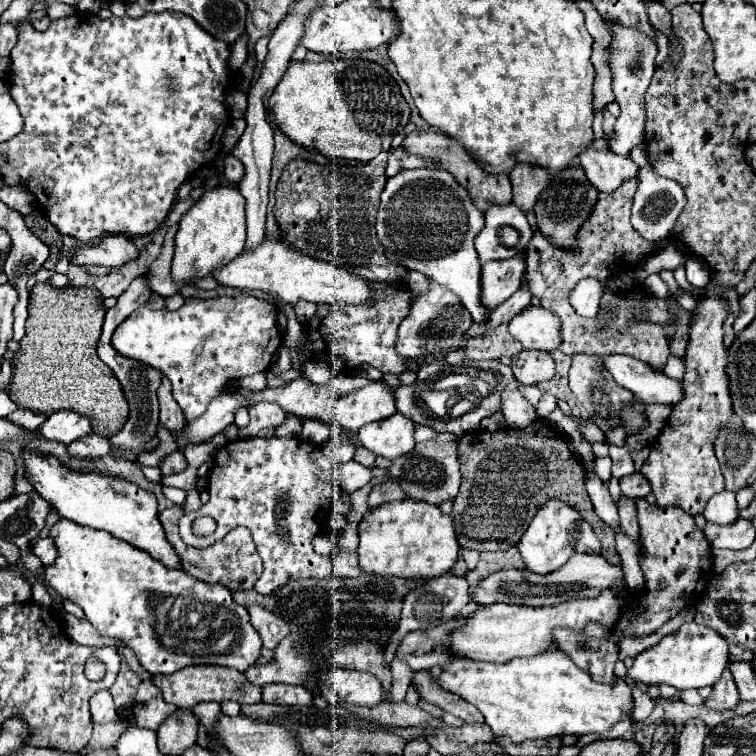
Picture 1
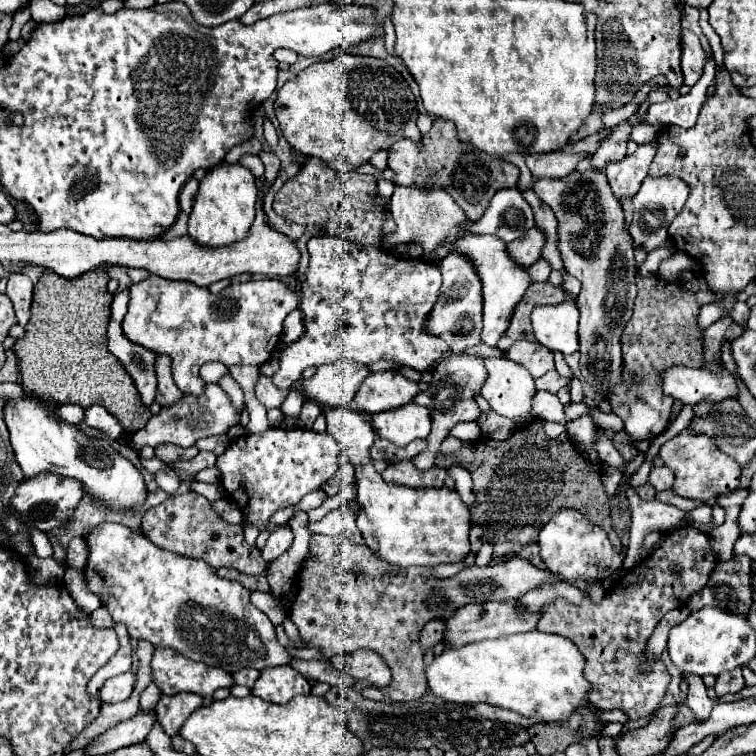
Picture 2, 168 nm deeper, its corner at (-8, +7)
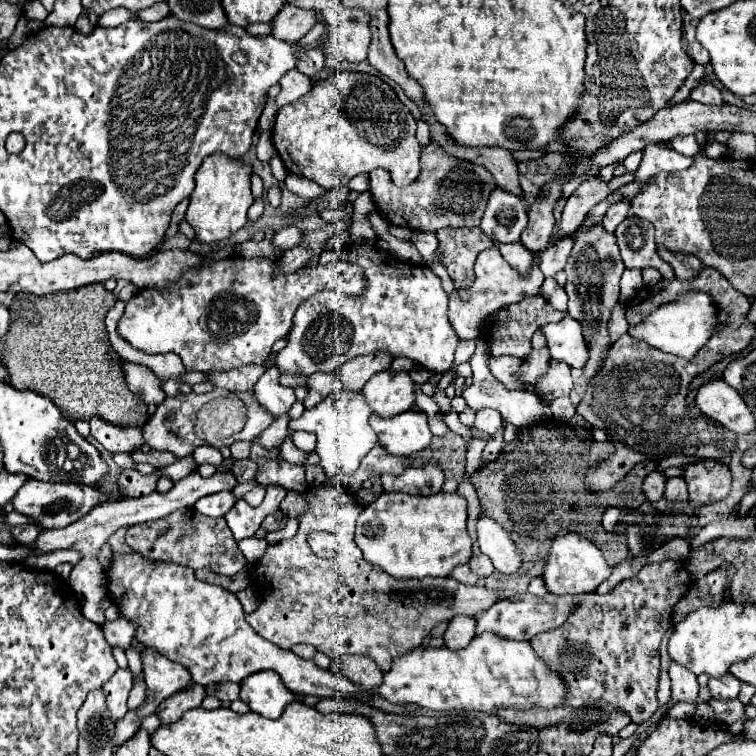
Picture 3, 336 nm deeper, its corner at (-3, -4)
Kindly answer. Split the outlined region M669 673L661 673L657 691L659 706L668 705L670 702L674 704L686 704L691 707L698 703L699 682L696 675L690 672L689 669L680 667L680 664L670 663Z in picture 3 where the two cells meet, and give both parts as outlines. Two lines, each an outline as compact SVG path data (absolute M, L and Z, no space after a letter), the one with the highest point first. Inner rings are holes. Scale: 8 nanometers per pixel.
M670 663L669 677L671 681L671 702L686 704L691 707L698 703L699 682L696 675L680 664Z
M661 673L657 697L659 706L668 705L671 702L671 681L669 673Z

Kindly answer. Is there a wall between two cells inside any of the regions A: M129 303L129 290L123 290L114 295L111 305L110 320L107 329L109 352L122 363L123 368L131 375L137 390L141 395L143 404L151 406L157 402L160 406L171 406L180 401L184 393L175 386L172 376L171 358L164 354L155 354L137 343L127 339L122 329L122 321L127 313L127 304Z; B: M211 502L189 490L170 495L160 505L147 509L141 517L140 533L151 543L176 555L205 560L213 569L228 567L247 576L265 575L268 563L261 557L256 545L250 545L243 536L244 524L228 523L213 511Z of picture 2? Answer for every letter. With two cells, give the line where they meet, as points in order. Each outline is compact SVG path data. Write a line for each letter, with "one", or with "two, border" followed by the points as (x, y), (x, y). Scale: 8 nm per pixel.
A: two, border (156, 354), (153, 364), (156, 382), (155, 400)
B: one

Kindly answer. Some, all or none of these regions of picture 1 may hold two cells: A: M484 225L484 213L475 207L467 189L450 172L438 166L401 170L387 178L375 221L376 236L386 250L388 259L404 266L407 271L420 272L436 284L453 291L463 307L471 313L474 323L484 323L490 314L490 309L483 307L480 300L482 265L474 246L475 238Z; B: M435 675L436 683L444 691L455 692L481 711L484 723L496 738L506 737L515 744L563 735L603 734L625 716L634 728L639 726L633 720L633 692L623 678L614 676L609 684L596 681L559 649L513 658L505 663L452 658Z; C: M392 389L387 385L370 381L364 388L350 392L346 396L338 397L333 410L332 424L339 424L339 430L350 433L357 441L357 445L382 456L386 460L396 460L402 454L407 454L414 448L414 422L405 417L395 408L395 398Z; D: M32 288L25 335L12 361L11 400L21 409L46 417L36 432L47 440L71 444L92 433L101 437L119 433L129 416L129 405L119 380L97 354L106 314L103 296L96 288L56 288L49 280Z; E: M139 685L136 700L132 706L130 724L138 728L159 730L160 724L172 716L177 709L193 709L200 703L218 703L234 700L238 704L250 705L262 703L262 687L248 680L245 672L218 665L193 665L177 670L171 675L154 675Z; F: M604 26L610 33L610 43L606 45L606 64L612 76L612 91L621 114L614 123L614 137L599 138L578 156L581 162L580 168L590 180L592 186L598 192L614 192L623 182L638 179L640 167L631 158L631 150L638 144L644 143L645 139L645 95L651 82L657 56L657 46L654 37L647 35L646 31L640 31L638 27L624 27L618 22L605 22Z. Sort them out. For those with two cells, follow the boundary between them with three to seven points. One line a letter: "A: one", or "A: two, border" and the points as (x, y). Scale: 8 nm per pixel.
A: one
B: one
C: two, border (397, 411), (383, 419), (370, 421), (354, 436)
D: two, border (46, 417), (59, 409), (71, 409), (81, 413), (90, 422), (92, 432)
E: two, border (152, 680), (151, 682), (159, 689), (162, 697), (178, 708)
F: two, border (607, 138), (607, 142), (613, 151), (629, 159)

